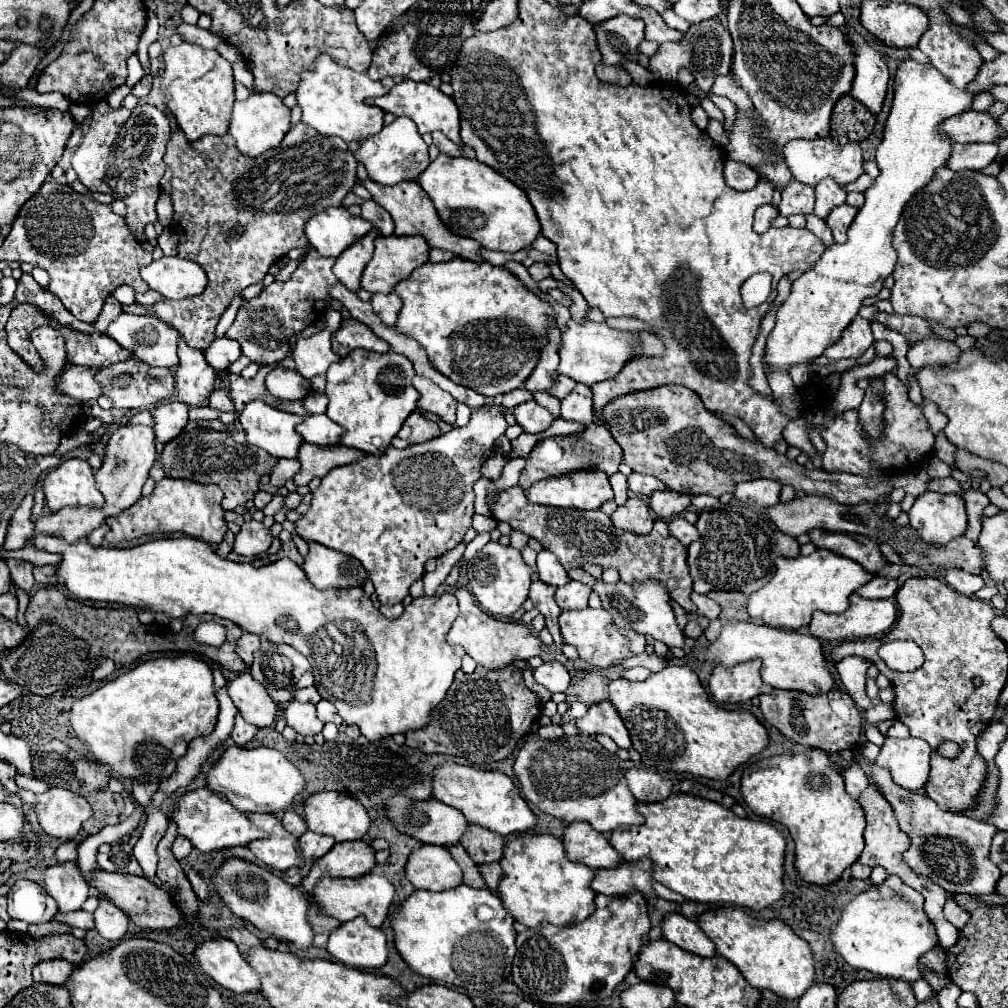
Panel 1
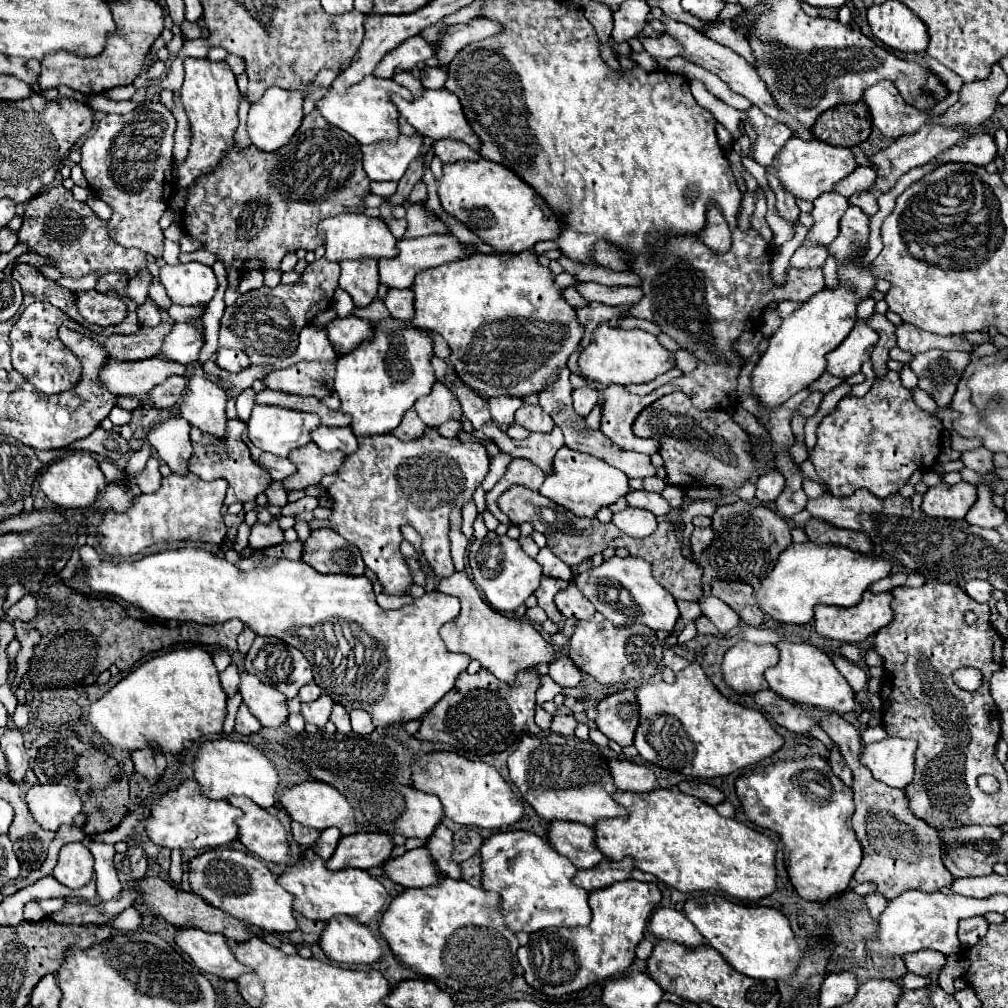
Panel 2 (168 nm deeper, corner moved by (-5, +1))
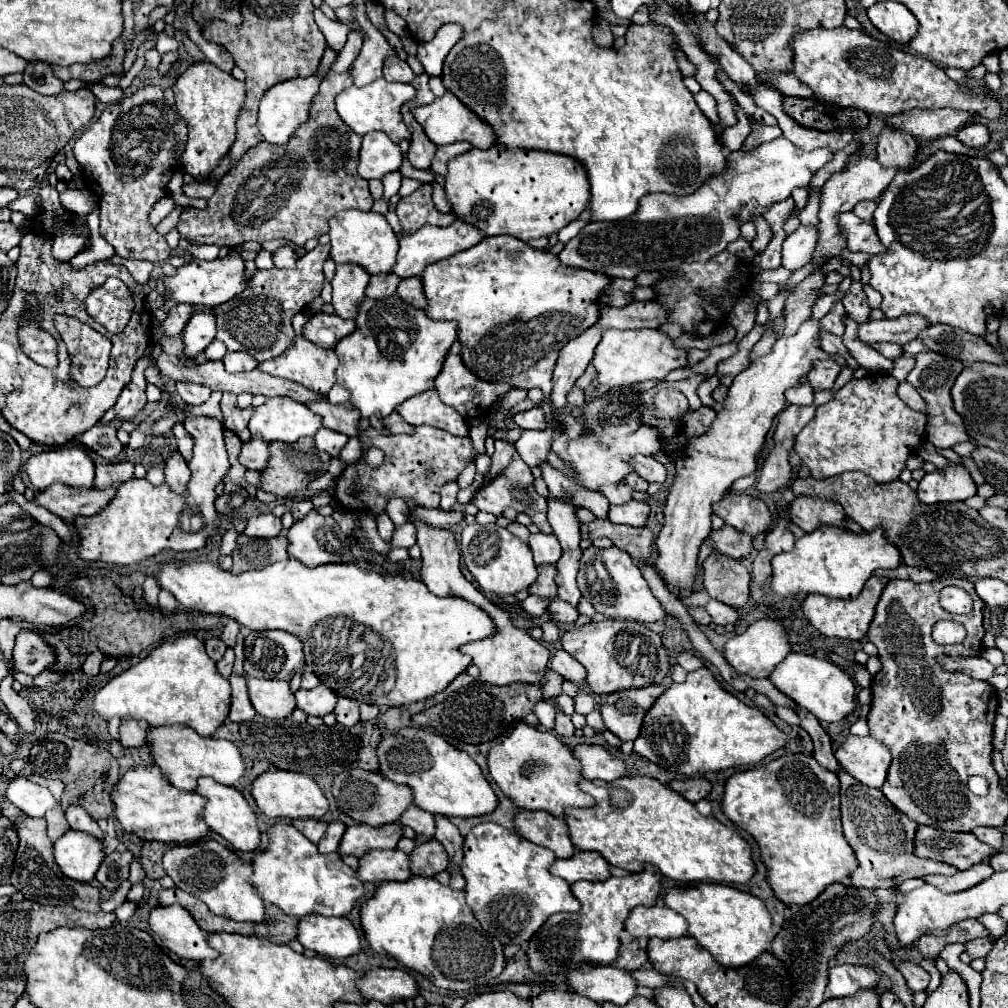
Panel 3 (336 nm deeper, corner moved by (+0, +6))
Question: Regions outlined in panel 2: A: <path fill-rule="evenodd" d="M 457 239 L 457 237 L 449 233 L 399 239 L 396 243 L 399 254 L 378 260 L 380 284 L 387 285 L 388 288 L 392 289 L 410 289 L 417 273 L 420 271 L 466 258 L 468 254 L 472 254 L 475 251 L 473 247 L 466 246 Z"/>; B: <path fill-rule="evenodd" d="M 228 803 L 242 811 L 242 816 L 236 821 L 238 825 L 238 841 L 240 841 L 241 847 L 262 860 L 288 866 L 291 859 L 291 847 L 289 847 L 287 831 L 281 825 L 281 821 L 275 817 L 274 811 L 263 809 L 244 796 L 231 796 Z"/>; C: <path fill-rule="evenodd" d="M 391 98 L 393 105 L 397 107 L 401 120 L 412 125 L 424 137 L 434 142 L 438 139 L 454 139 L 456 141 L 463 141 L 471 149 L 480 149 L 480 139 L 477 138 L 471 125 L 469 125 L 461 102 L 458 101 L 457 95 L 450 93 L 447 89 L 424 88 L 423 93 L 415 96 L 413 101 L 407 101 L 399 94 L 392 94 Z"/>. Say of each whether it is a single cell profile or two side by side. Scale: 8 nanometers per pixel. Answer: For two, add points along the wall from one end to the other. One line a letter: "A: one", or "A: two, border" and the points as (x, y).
A: one
B: one
C: one

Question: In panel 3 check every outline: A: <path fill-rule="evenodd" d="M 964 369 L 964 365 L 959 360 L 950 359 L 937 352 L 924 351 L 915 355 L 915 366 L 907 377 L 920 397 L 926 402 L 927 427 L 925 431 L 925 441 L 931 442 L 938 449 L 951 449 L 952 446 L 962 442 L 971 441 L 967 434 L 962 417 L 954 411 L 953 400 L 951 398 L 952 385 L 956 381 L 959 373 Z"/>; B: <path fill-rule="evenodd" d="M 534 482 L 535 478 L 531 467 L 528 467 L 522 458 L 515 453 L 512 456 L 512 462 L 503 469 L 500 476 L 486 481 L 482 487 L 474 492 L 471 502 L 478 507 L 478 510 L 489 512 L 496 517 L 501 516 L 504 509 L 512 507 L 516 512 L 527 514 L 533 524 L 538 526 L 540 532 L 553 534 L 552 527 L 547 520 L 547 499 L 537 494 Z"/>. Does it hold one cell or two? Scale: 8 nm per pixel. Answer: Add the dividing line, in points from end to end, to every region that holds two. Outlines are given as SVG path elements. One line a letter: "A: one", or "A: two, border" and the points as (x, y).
A: one
B: one

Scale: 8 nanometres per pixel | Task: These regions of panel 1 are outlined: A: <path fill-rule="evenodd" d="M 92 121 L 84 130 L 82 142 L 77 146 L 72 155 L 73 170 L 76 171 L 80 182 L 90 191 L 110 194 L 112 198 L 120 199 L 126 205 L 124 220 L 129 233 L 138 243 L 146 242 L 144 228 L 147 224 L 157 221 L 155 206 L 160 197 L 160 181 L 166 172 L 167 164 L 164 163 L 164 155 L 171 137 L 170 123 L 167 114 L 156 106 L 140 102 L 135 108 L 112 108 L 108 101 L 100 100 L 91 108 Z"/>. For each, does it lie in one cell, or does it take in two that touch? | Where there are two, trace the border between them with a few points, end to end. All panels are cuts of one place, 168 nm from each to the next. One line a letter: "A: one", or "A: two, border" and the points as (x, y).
A: one

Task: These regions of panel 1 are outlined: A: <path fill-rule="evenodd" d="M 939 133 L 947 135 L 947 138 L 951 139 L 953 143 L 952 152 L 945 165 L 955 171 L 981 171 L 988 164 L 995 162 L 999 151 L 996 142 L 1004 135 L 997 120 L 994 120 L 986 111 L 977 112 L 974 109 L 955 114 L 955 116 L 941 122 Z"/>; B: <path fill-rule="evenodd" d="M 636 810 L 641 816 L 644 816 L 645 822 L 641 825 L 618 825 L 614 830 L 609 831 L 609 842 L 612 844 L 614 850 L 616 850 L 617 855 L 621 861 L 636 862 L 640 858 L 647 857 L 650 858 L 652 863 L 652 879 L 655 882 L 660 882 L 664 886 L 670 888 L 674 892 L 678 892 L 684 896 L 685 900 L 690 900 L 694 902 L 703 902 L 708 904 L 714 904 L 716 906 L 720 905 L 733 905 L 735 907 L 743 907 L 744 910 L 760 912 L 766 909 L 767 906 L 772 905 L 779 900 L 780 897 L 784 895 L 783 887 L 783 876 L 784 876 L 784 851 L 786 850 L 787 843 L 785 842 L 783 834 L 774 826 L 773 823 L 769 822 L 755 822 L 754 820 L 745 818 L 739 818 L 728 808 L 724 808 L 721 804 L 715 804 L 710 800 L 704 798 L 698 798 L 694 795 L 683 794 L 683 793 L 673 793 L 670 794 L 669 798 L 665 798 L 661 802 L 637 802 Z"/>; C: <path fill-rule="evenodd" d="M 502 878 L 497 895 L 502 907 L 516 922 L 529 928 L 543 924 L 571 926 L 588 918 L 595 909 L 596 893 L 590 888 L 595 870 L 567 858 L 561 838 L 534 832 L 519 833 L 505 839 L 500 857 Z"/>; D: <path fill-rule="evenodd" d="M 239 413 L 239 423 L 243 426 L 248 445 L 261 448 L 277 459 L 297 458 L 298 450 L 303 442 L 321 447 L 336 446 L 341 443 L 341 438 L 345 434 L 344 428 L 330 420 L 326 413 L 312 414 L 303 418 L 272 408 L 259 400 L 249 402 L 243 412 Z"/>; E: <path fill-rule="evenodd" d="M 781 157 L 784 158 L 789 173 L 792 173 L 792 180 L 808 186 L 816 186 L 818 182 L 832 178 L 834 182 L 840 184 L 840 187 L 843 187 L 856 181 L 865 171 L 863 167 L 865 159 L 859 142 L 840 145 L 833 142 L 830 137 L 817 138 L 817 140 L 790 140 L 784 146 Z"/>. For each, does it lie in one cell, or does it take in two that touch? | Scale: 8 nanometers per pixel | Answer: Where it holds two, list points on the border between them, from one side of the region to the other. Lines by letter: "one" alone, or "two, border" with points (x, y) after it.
A: two, border (995, 143), (957, 142), (953, 144)
B: one
C: one
D: two, border (304, 418), (295, 426), (296, 432), (304, 441)
E: one

